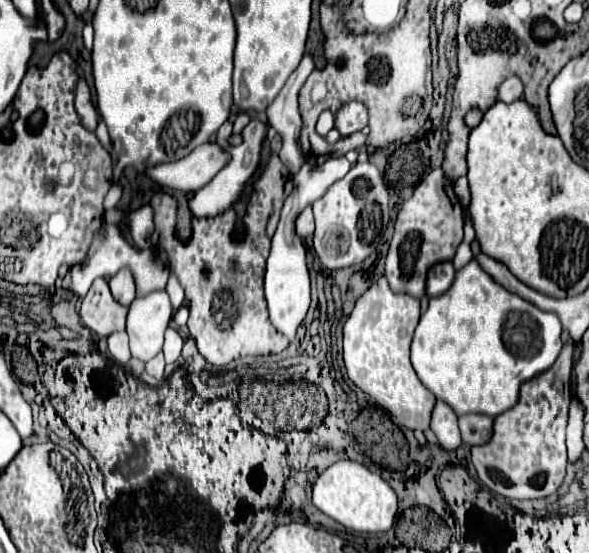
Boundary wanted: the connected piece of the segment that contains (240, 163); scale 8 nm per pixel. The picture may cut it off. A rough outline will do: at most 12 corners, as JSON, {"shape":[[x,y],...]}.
{"shape":[[248,122],[232,160],[190,198],[214,218],[242,196],[260,164],[266,124]]}

